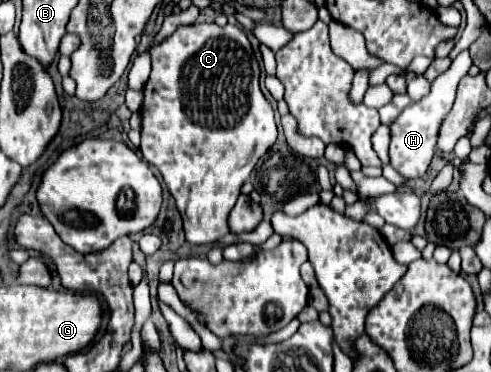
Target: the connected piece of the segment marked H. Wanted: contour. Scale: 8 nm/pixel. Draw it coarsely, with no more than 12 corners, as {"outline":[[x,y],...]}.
{"outline":[[459,53],[391,125],[389,165],[423,177],[455,87],[473,65]]}

